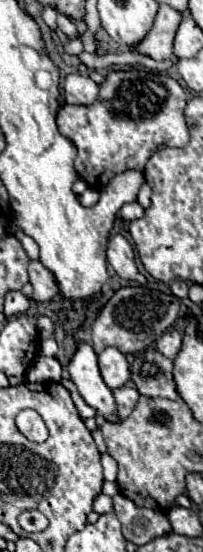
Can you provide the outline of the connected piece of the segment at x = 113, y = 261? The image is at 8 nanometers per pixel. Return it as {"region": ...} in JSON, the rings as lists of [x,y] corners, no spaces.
{"region":[[[110,235],[108,247],[106,247],[108,263],[114,267],[114,271],[124,279],[134,279],[138,283],[144,283],[144,275],[138,273],[134,263],[134,251],[132,245],[122,235]]]}

